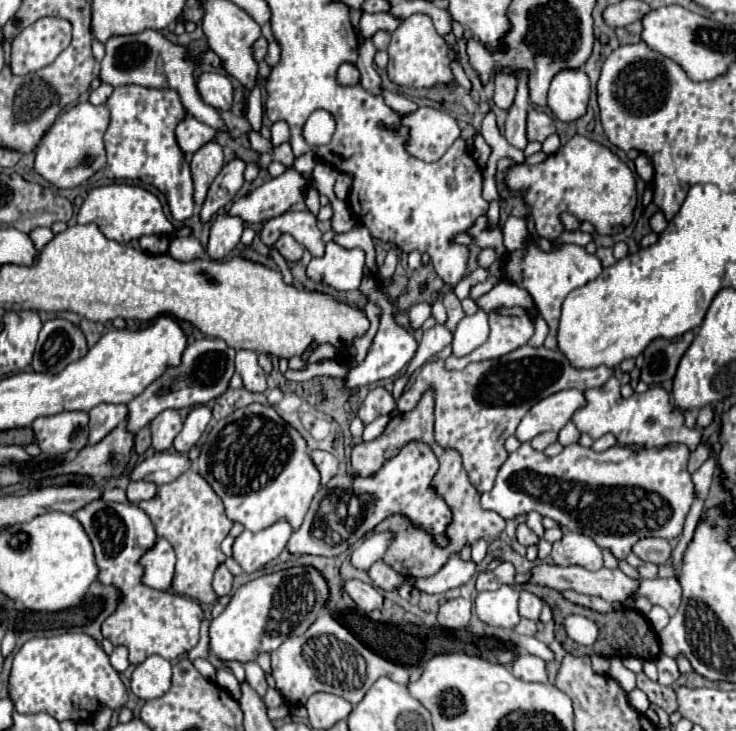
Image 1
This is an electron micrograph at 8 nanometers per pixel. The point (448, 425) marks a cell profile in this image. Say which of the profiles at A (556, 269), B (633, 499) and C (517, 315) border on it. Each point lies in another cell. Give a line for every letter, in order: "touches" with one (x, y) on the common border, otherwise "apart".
A: touches (549, 348)
B: touches (495, 475)
C: touches (481, 360)

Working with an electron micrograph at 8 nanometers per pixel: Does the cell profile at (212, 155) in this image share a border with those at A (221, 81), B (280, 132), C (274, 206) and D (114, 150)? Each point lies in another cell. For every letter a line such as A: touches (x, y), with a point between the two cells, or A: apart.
A: apart
B: apart
C: apart
D: touches (192, 185)

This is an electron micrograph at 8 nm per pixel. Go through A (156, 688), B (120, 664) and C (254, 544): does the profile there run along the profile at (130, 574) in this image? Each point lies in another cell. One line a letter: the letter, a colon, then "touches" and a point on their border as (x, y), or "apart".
A: touches (154, 654)
B: touches (128, 651)
C: apart

